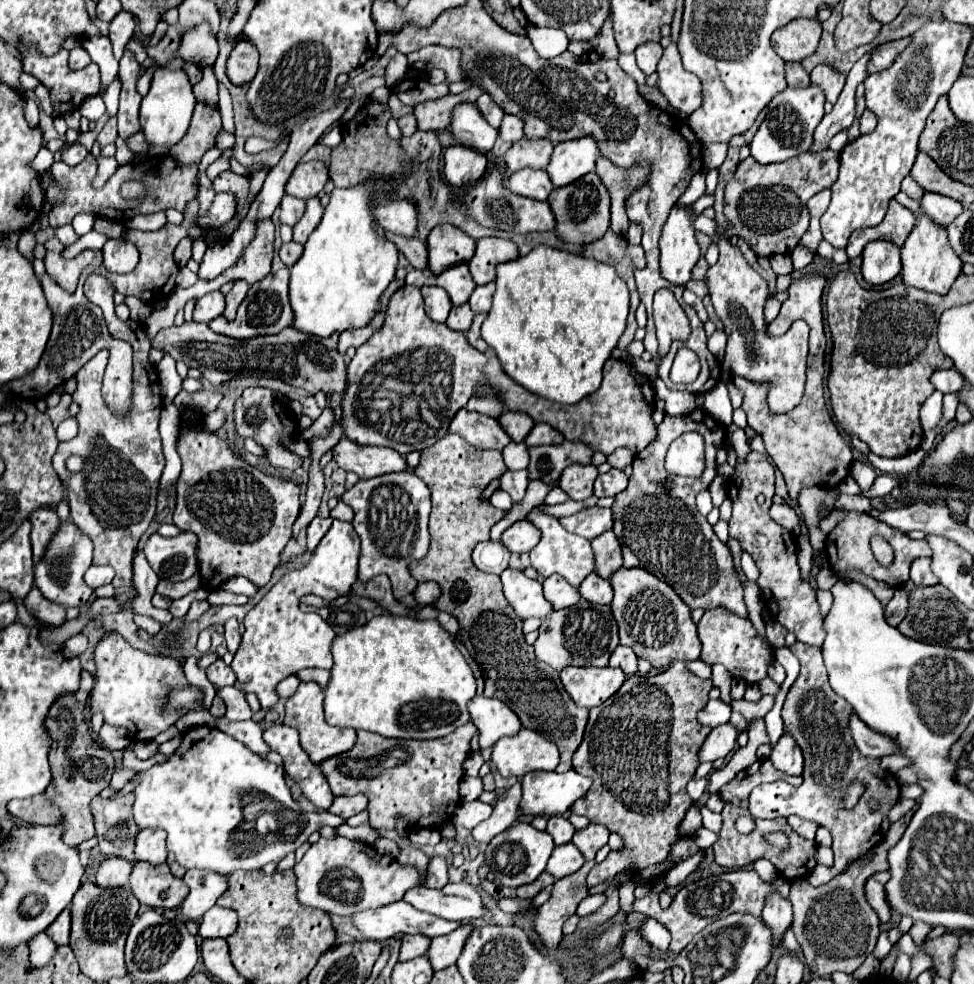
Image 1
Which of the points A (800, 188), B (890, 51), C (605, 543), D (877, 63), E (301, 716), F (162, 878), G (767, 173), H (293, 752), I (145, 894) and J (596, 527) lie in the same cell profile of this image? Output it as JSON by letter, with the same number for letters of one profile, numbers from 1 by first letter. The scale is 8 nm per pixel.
{"A":1,"B":2,"C":3,"D":2,"E":4,"F":5,"G":1,"H":6,"I":5,"J":7}

